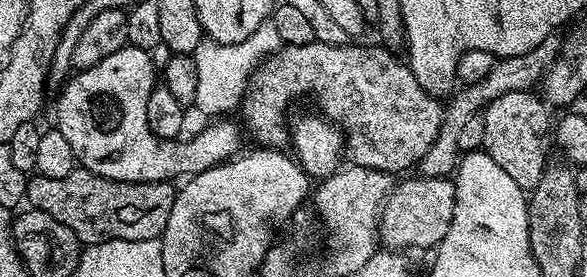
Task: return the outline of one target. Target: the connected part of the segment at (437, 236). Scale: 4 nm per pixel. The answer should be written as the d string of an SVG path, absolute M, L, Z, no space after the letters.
M450 178L407 179L404 183L396 182L390 195L383 201L381 208L381 243L392 251L406 252L407 247L438 248L440 241L449 233L449 225L453 225L453 205L455 204L455 184Z

